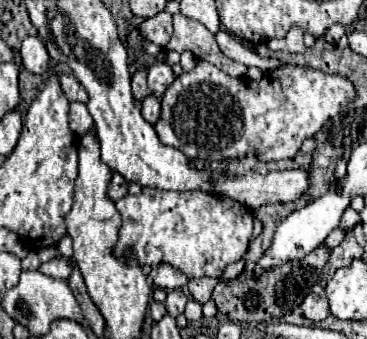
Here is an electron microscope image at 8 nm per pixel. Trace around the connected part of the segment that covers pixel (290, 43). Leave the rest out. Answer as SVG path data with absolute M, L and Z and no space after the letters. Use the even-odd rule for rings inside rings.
M292 28L286 38L280 40L270 40L270 48L272 50L286 50L286 52L304 52L306 46L302 42L304 32L300 32L300 28Z

